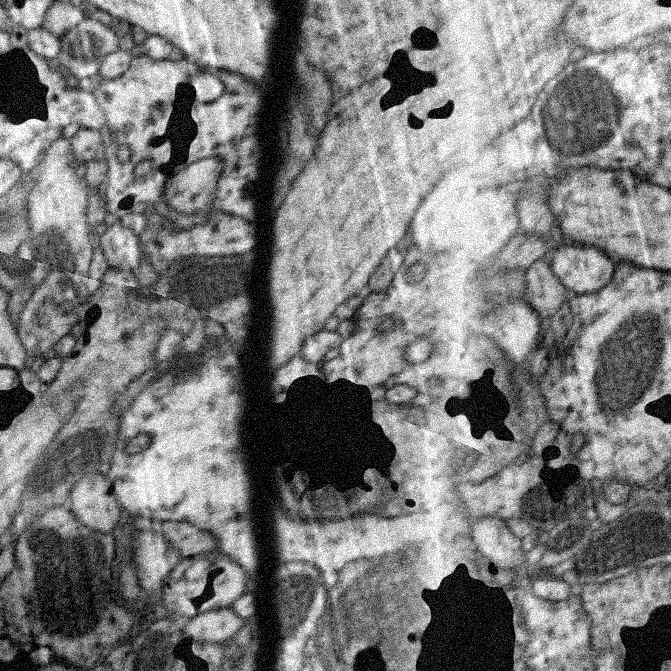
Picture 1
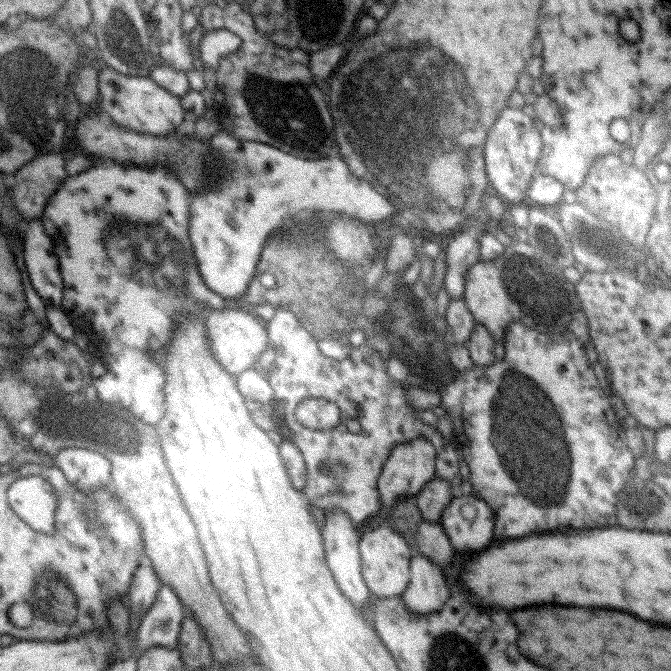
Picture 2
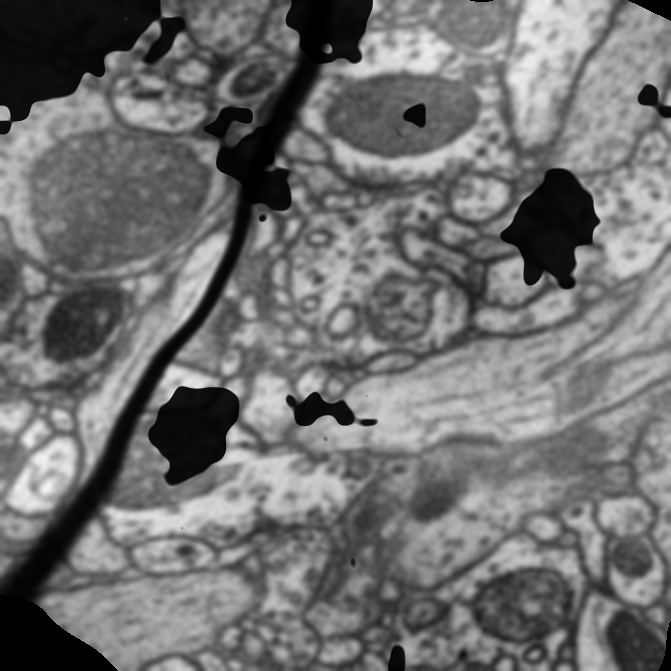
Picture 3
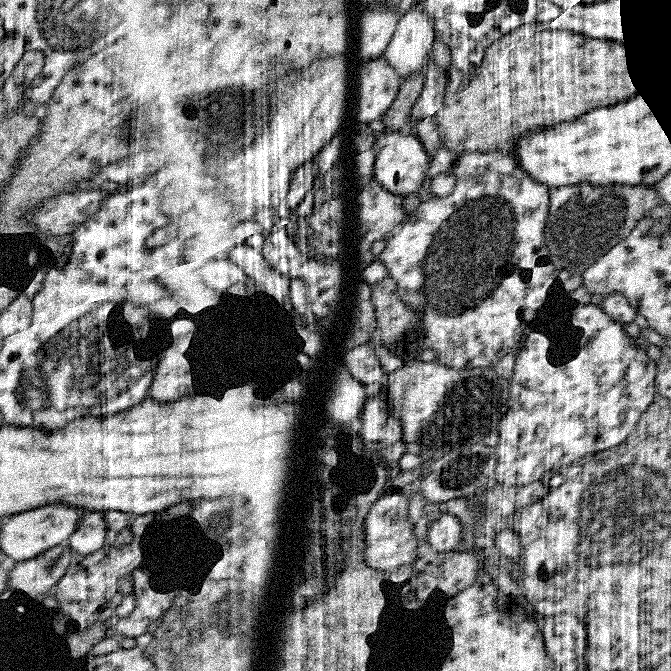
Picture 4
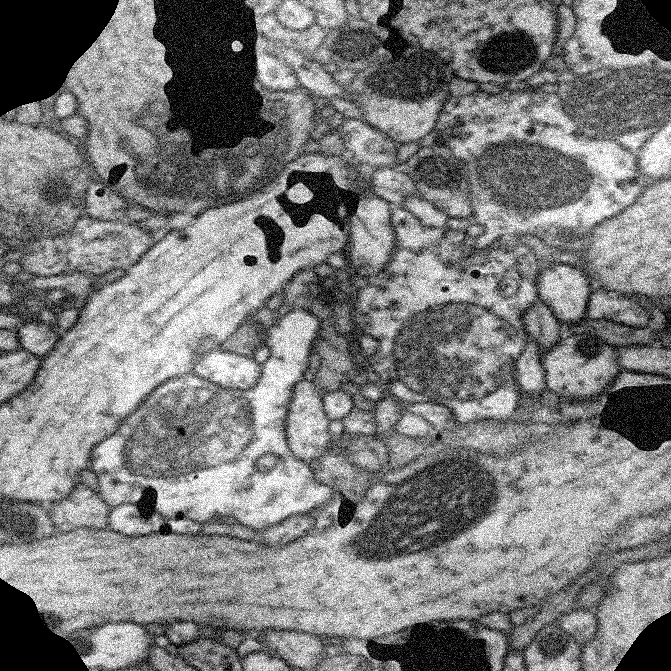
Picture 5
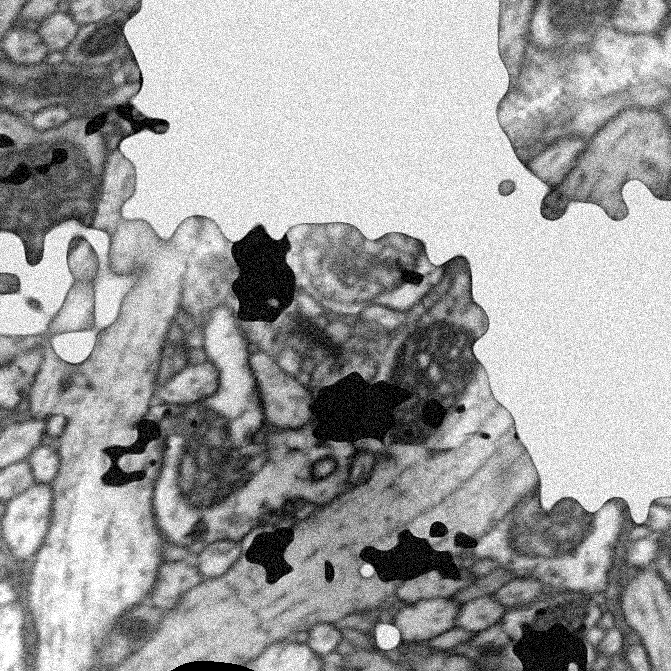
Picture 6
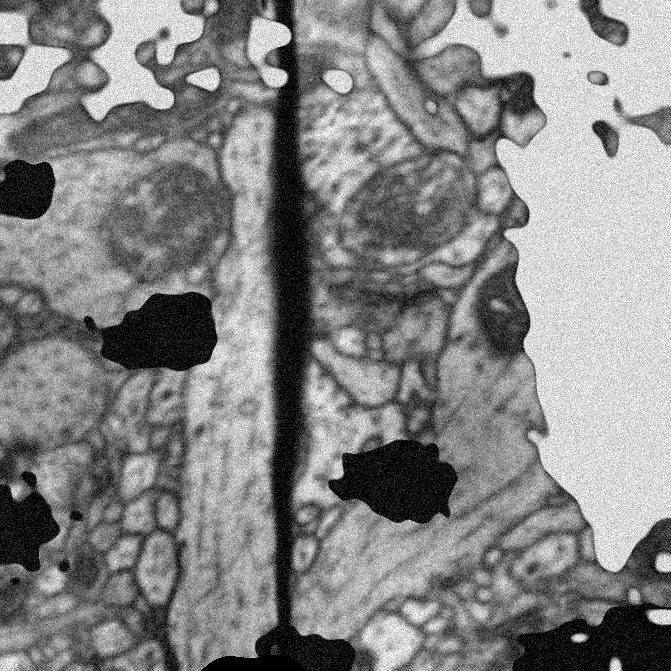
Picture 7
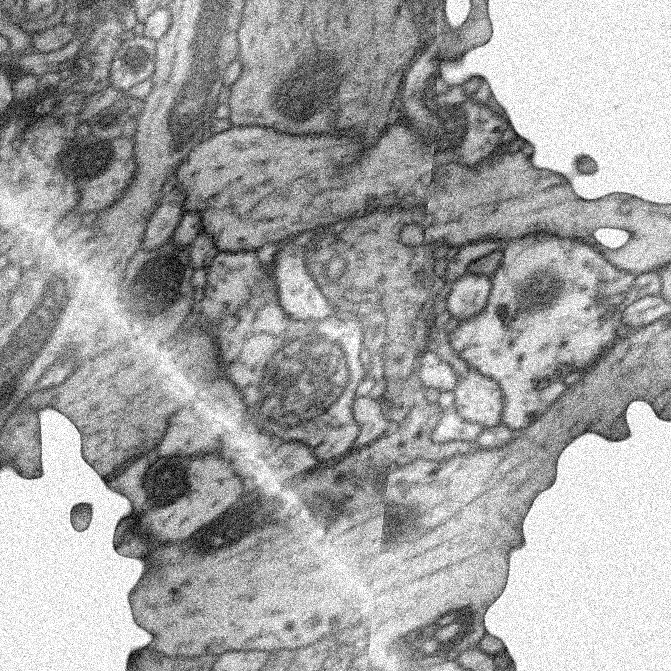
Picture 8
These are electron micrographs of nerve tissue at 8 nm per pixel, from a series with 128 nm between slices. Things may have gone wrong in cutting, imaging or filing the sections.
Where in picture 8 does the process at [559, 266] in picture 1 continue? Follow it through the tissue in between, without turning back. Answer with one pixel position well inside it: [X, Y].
[195, 431]

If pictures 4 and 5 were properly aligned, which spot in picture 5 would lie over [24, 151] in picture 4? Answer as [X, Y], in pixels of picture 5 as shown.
[286, 617]

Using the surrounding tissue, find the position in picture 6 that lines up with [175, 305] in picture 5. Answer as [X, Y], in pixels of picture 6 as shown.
[101, 353]

